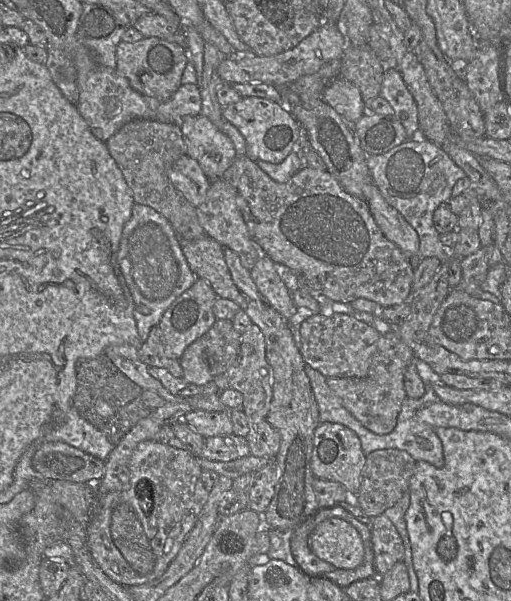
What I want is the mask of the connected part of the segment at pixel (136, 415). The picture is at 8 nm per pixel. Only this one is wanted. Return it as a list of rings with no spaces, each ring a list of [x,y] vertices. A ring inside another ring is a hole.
[[[105,353],[77,363],[77,387],[73,404],[79,414],[102,431],[115,446],[152,411],[142,400],[142,391],[143,389],[124,375]]]

